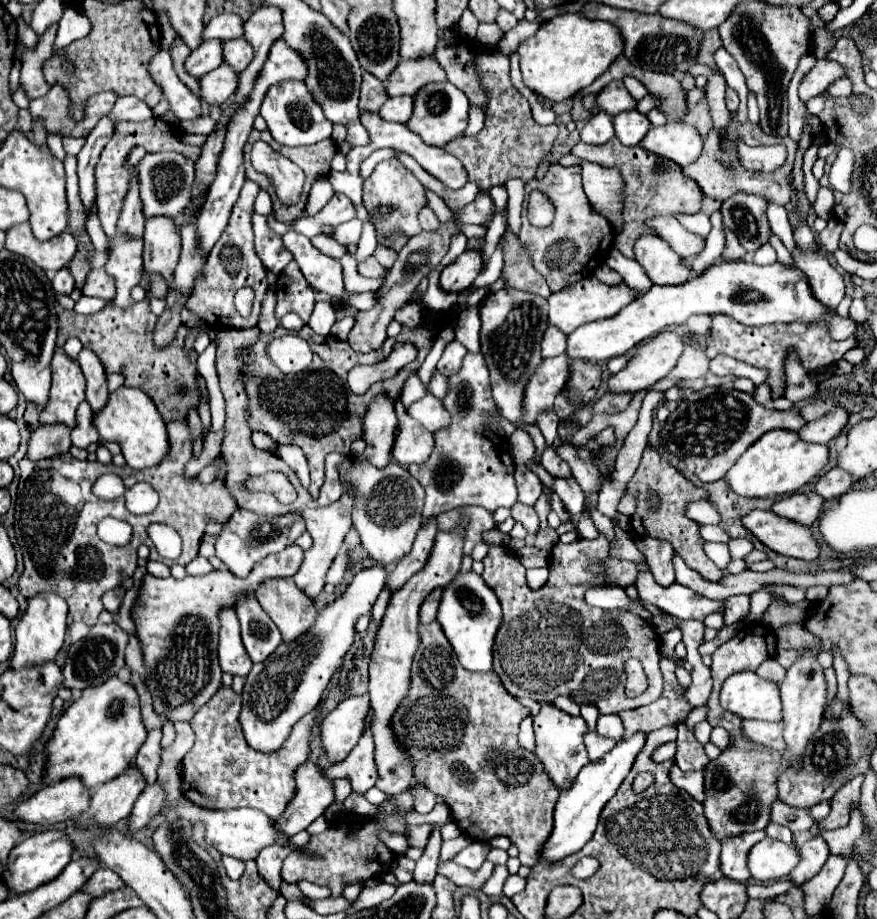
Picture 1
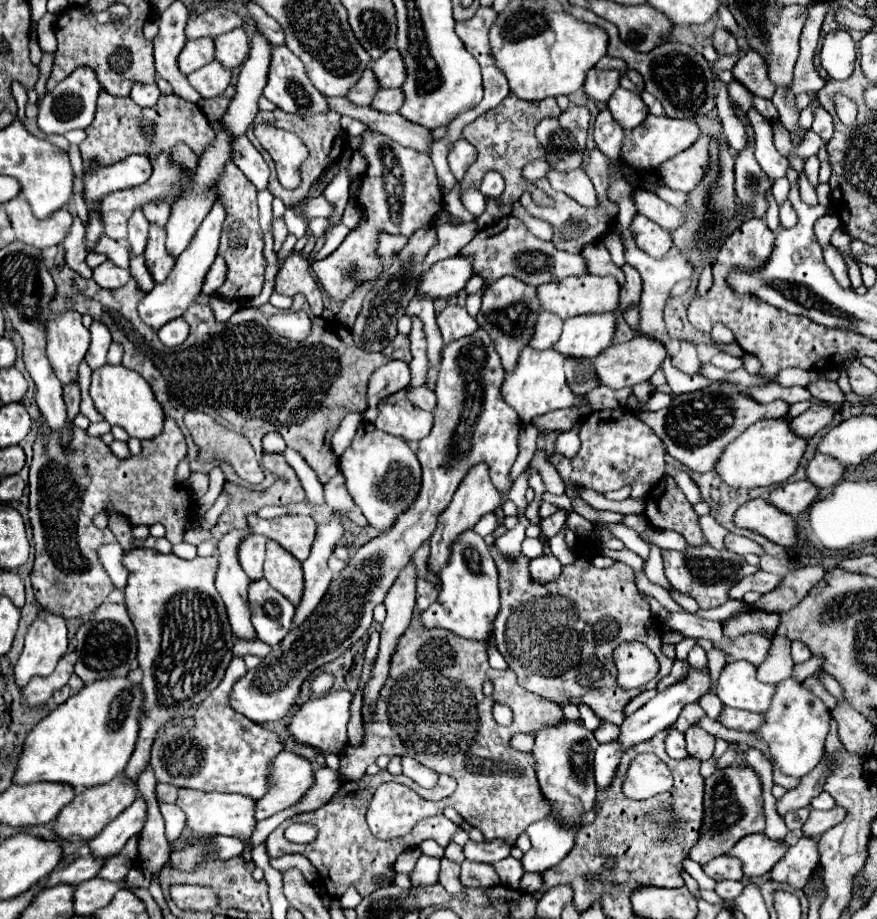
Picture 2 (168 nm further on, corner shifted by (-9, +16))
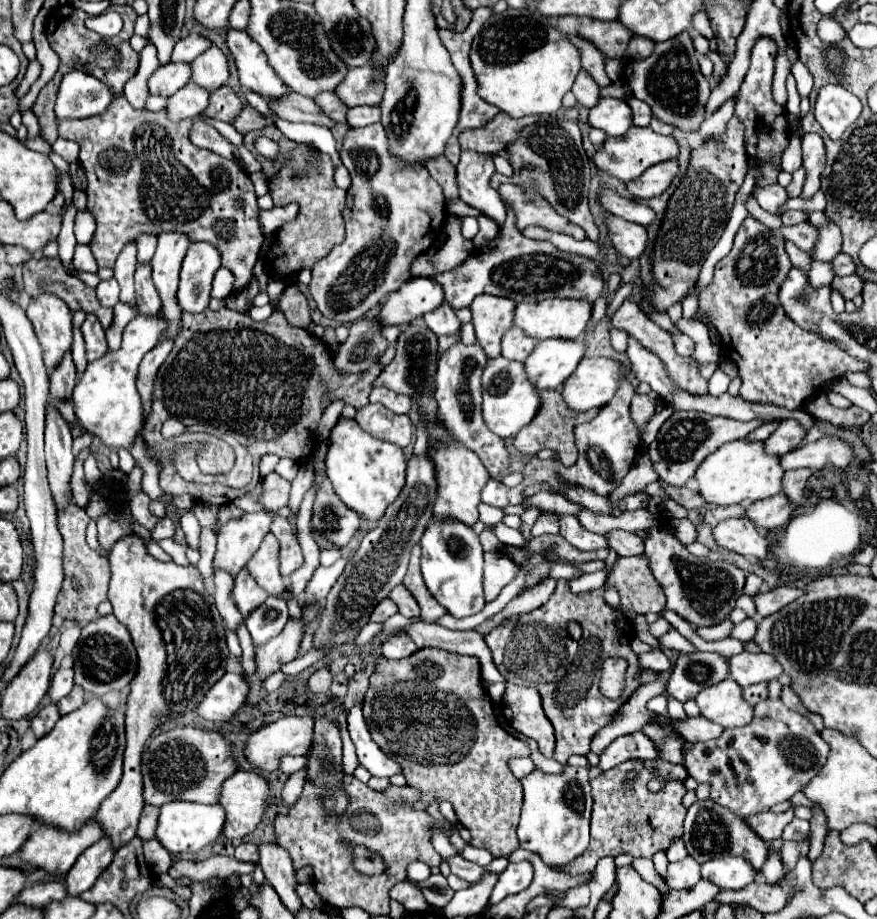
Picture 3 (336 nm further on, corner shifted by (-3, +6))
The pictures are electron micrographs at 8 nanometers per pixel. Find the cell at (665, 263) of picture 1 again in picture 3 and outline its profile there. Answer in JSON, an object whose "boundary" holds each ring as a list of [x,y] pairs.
{"boundary":[[[606,214],[604,222],[608,228],[612,246],[628,260],[638,260],[638,256],[644,252],[646,242],[648,242],[646,228],[640,224],[628,222],[624,218],[618,218],[614,214]]]}

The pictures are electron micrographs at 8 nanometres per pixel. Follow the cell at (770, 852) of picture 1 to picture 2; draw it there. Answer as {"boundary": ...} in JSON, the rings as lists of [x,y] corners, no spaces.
{"boundary":[[[754,832],[744,836],[728,854],[740,858],[744,864],[744,874],[754,878],[768,874],[786,852],[788,852],[786,842],[778,842],[762,832]]]}

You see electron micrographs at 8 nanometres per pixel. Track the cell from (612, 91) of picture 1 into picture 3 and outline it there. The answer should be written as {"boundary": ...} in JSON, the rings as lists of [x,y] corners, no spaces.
{"boundary":[[[580,70],[574,86],[572,86],[572,94],[578,98],[578,102],[586,108],[592,108],[594,102],[598,102],[600,94],[598,94],[598,84],[592,80],[592,76],[586,70]]]}

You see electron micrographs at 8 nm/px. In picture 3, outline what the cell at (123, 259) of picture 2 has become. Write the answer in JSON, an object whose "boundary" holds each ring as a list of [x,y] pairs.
{"boundary":[[[87,208],[78,210],[74,222],[74,234],[77,243],[89,243],[96,229],[94,216]]]}

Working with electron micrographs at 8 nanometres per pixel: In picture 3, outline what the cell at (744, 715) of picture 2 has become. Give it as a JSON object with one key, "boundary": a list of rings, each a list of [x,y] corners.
{"boundary":[[[700,716],[684,718],[684,720],[672,720],[672,726],[690,744],[718,738],[718,734],[722,734],[722,730],[724,730],[722,726],[718,726],[706,718],[700,718]]]}

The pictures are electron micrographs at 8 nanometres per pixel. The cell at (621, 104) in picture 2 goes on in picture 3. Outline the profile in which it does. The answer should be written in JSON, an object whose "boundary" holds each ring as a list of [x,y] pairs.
{"boundary":[[[600,98],[598,104],[590,108],[588,122],[608,136],[622,136],[632,126],[632,110],[626,100]]]}

